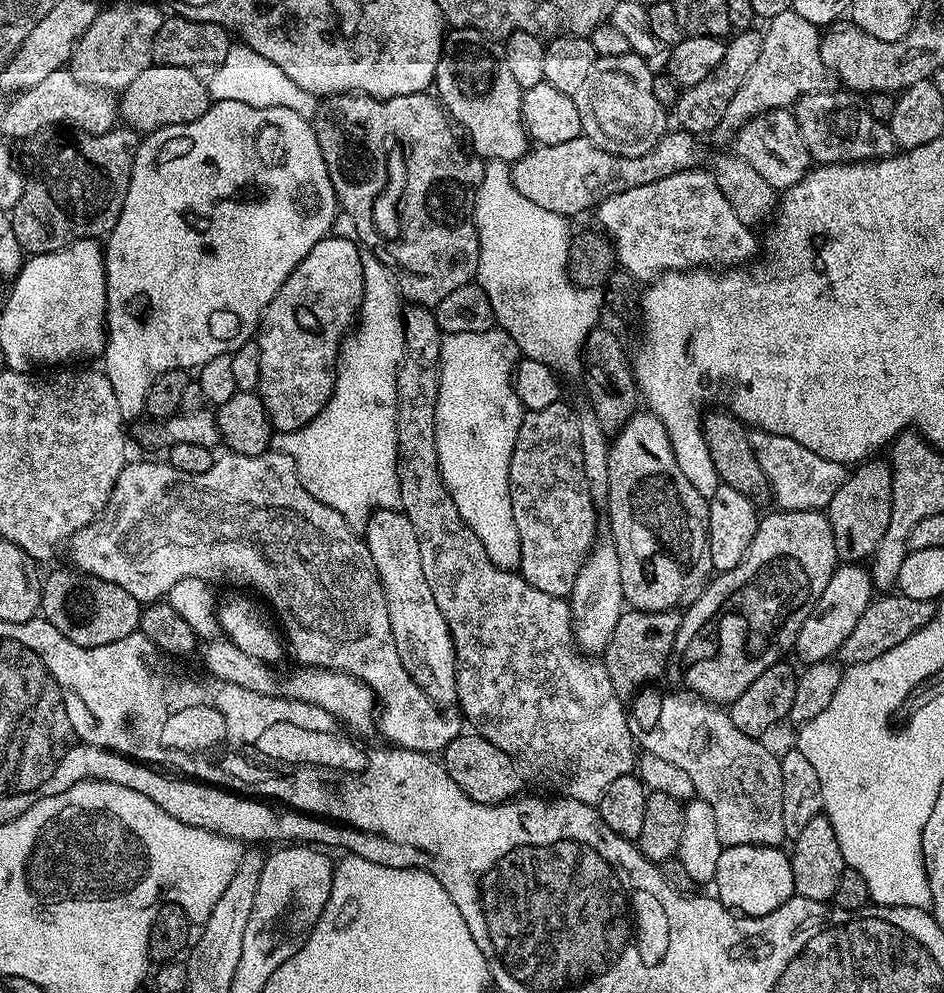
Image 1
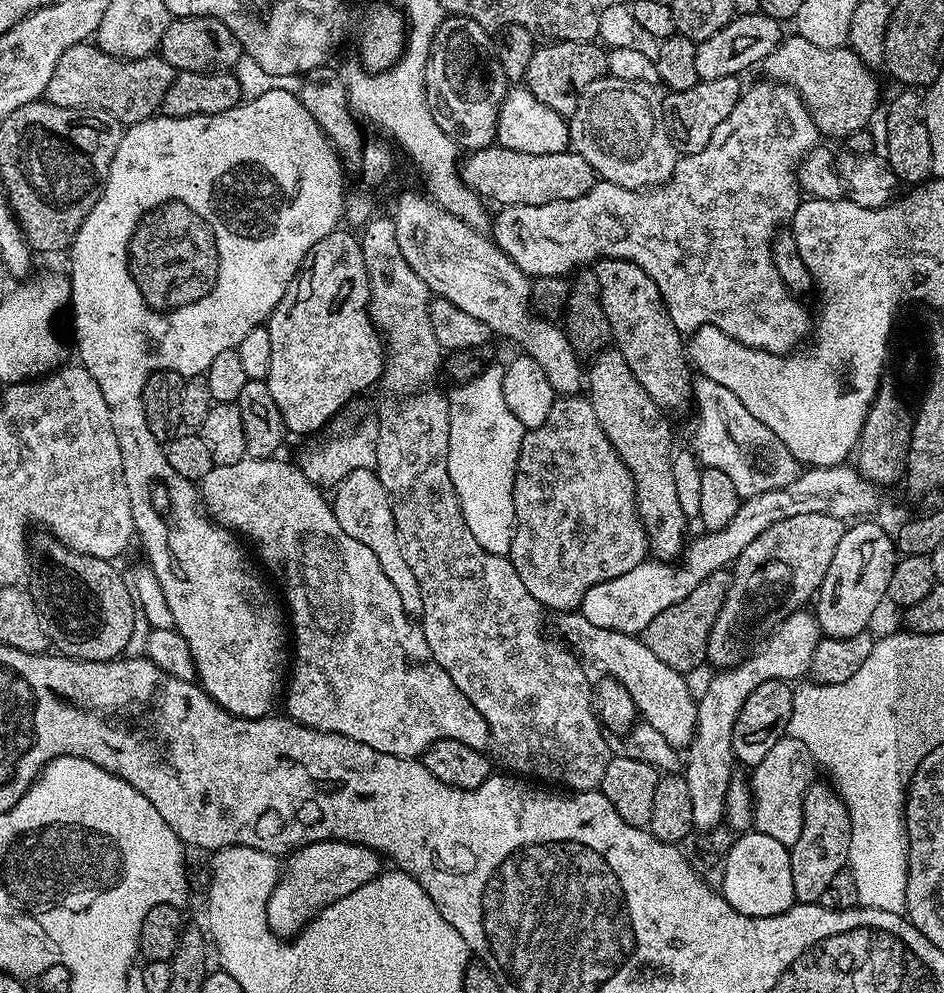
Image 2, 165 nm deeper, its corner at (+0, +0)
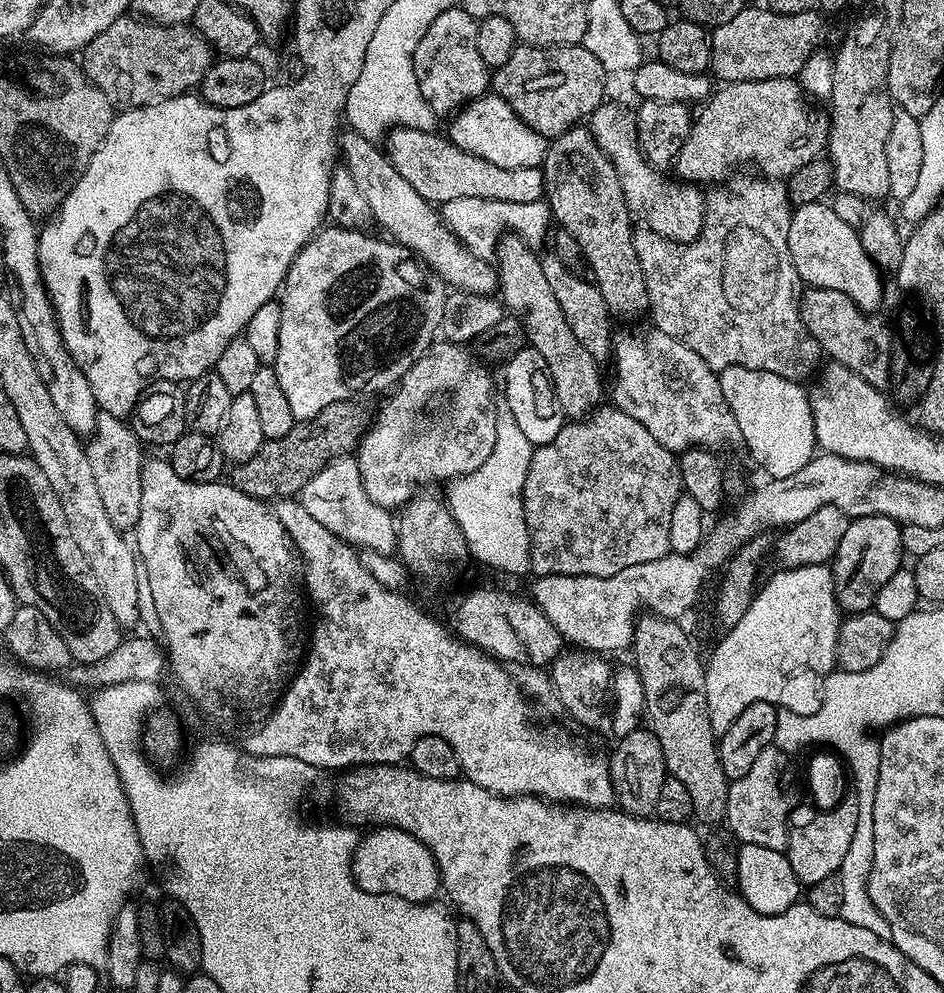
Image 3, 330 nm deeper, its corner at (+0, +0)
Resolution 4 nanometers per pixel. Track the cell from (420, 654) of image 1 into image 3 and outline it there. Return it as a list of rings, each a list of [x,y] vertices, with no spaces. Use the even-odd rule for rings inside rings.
[[[355,455],[330,460],[325,468],[314,474],[314,478],[310,478],[310,482],[306,482],[306,486],[298,493],[298,499],[300,505],[339,540],[344,540],[357,549],[377,552],[383,556],[393,555],[397,551],[397,521],[389,509],[378,506],[378,502],[366,494]]]

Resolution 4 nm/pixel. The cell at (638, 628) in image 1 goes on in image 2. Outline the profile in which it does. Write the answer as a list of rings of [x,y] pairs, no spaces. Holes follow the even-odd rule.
[[[720,568],[714,574],[710,574],[708,580],[703,580],[682,602],[674,602],[674,606],[666,606],[654,622],[650,622],[644,628],[642,639],[666,666],[678,670],[682,674],[689,674],[701,663],[705,663],[708,655],[708,640],[712,637],[712,627],[720,616],[720,610],[724,607],[724,599],[732,585],[732,574],[728,568]]]

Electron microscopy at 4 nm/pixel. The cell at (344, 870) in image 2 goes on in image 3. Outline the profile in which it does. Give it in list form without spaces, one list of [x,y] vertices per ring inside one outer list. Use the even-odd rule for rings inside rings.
[[[376,826],[371,829],[369,836],[355,841],[356,849],[352,855],[352,877],[362,890],[376,895],[399,896],[401,900],[408,900],[411,904],[427,904],[437,899],[440,887],[440,871],[434,862],[432,852],[414,834],[406,830],[389,828],[387,826]]]

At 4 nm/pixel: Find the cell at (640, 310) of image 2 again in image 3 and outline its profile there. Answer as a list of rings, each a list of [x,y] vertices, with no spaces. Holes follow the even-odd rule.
[[[573,126],[555,137],[548,147],[542,165],[544,173],[545,201],[555,223],[576,239],[583,252],[583,263],[588,264],[591,279],[602,290],[606,306],[613,317],[636,316],[648,312],[648,291],[646,278],[642,274],[642,262],[638,262],[638,250],[634,250],[634,217],[628,211],[628,203],[622,194],[622,182],[610,162],[610,158],[600,149],[591,131],[584,126]]]

